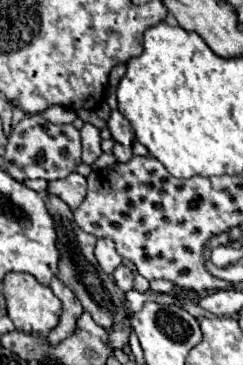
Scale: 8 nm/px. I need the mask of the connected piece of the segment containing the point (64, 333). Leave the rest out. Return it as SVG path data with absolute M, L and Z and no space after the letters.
M56 276L52 278L50 288L62 300L62 314L60 314L60 324L46 336L46 340L50 344L58 344L60 340L72 336L72 332L76 328L76 320L82 314L82 304L80 304L80 300L76 300L74 292L68 286L64 286Z

